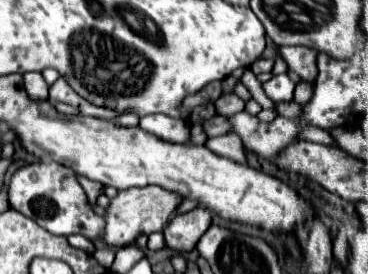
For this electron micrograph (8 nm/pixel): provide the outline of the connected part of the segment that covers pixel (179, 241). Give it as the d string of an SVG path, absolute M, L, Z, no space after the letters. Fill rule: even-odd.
M202 207L192 209L184 215L174 215L170 223L164 227L164 237L168 249L176 253L190 253L196 249L196 243L200 237L208 231L212 223L210 211L204 211Z

